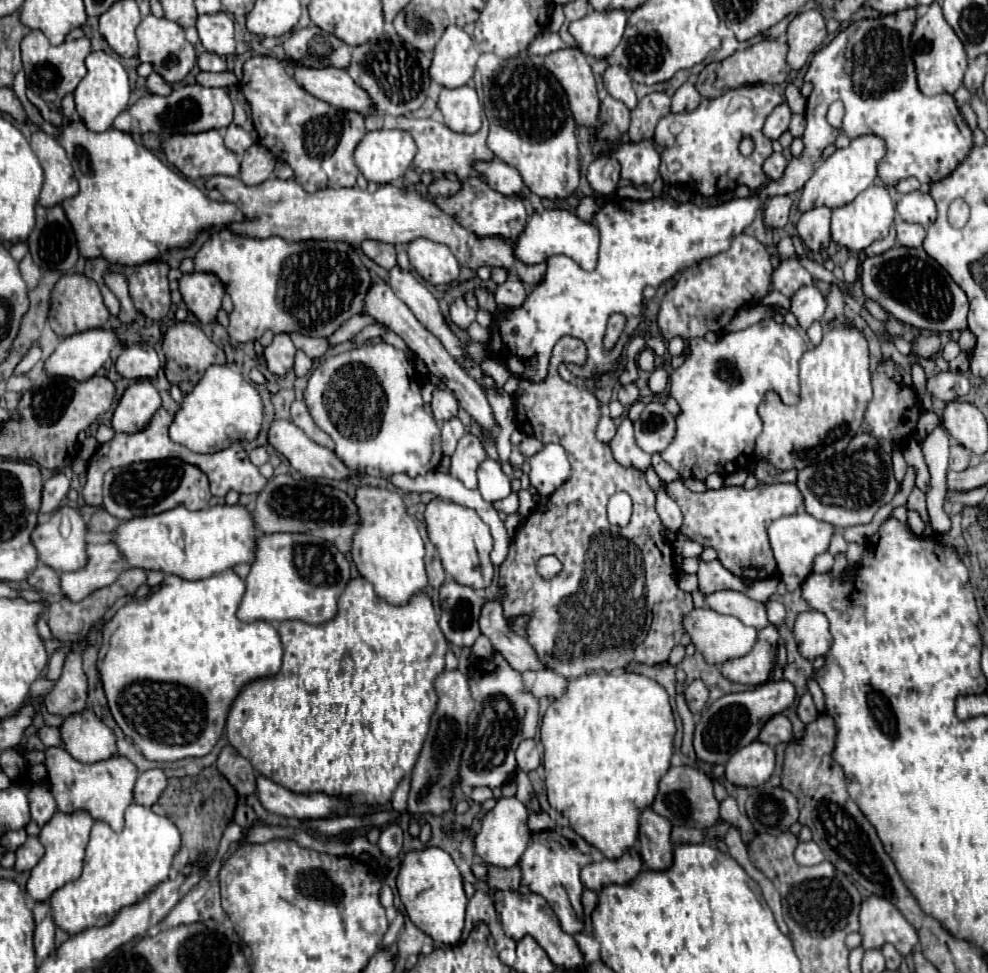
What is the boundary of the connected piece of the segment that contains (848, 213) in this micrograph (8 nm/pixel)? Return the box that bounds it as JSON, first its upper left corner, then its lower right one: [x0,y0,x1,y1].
[831,185,895,253]

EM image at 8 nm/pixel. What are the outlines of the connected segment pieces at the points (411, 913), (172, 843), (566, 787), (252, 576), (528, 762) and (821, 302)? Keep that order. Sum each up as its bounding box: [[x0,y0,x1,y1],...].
[[397,847,467,945],[51,803,181,933],[541,665,675,857],[237,533,349,625],[517,739,541,773],[789,287,825,329]]

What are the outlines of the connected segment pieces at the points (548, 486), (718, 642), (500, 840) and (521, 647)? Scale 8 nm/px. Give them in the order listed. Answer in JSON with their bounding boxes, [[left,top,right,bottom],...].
[[529,443,569,497],[683,607,757,665],[473,797,531,867],[479,601,545,671]]

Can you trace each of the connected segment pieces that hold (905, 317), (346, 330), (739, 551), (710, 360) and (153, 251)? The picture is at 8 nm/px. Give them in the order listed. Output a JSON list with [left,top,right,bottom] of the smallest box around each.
[[861,245,969,333],[327,315,373,349],[667,481,803,581],[661,319,807,481],[59,119,243,265]]

